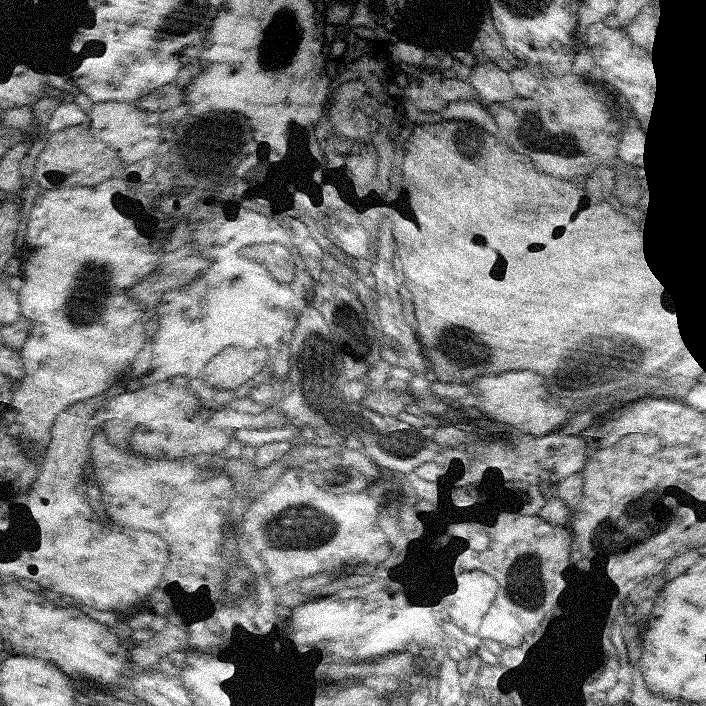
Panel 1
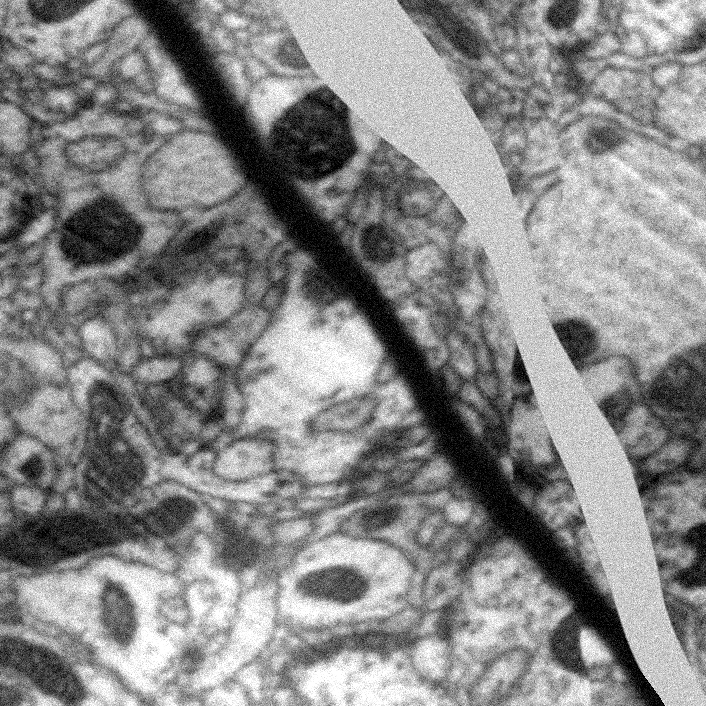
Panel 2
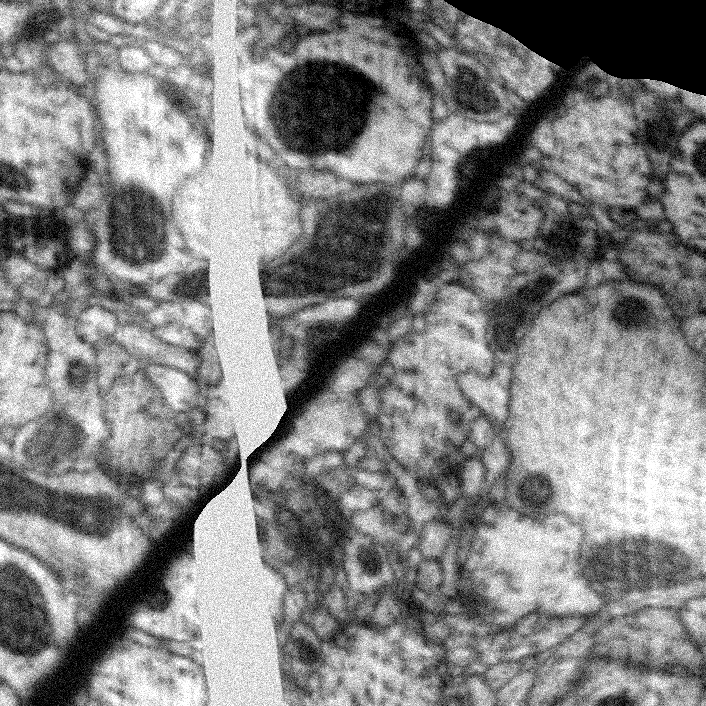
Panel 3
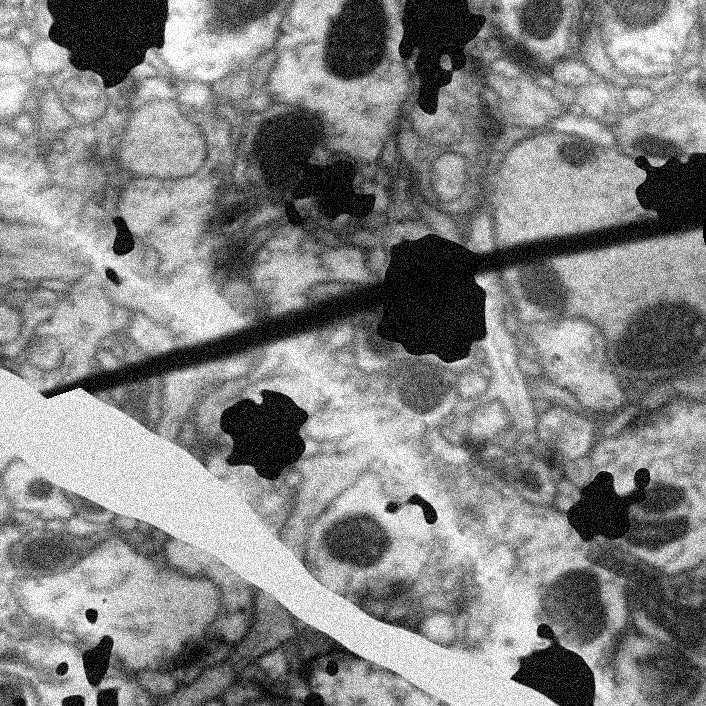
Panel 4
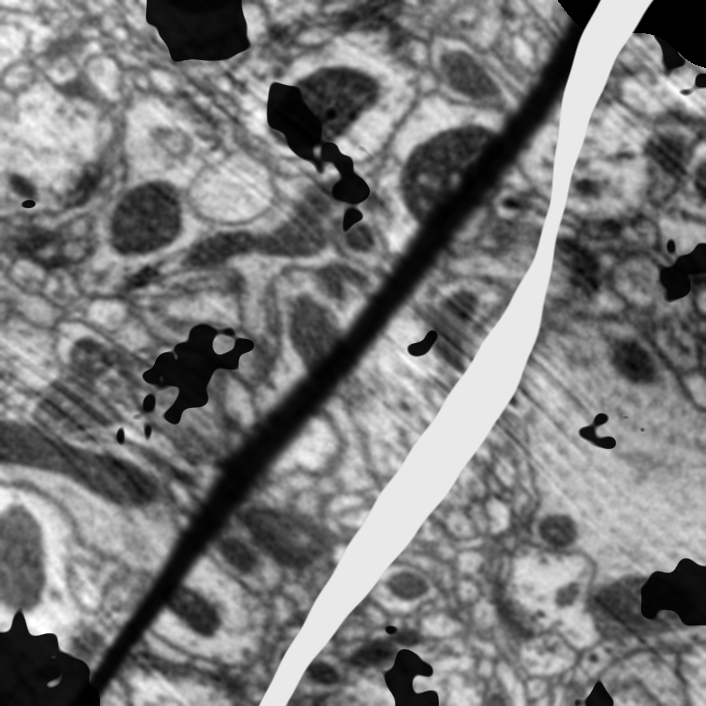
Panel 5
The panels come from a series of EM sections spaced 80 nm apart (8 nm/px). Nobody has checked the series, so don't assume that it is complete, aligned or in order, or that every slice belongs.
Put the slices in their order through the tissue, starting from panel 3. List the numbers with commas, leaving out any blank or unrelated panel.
3, 5, 2, 4, 1

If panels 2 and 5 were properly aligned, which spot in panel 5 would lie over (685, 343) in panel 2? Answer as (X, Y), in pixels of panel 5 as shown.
(636, 572)

